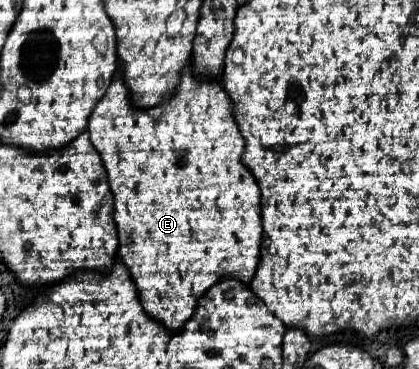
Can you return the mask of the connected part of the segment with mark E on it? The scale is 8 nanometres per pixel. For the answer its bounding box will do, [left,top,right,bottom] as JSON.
[87,67,263,333]

